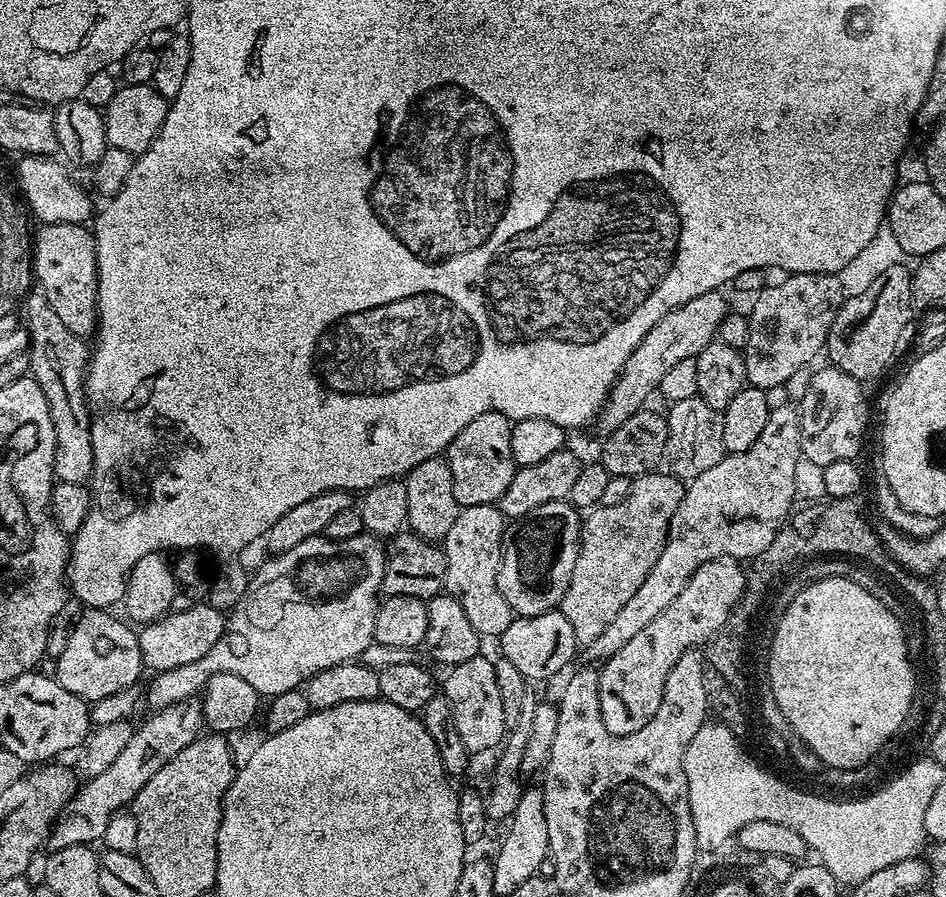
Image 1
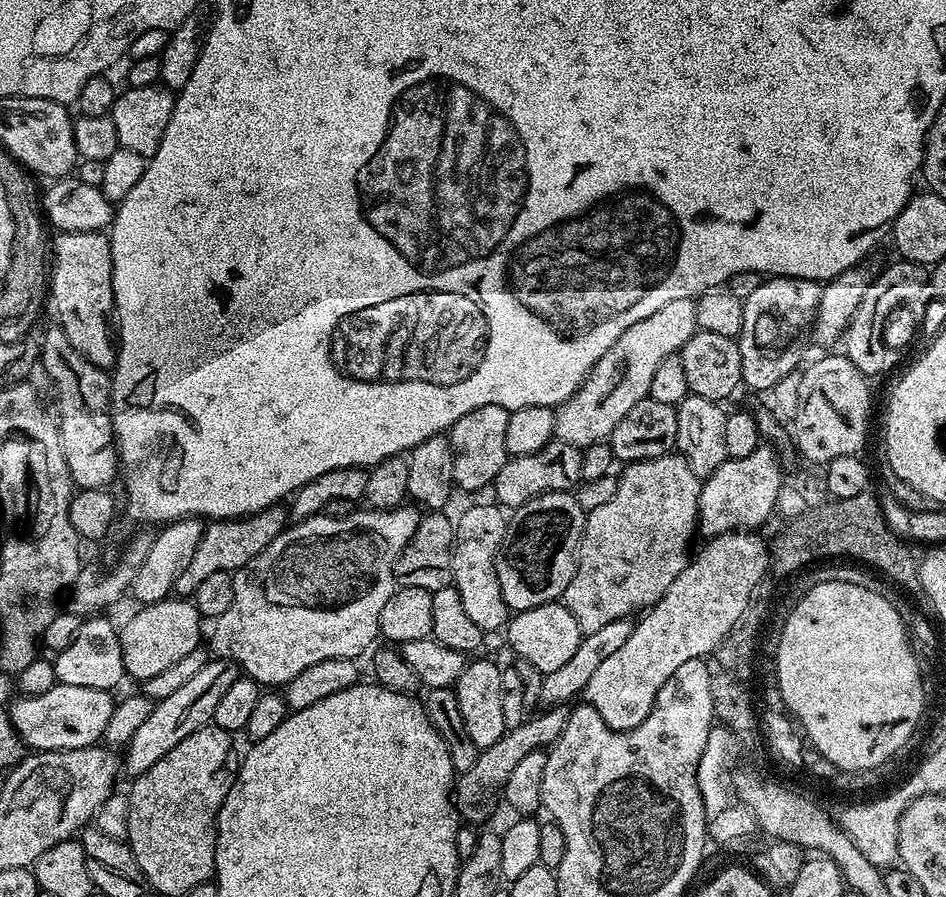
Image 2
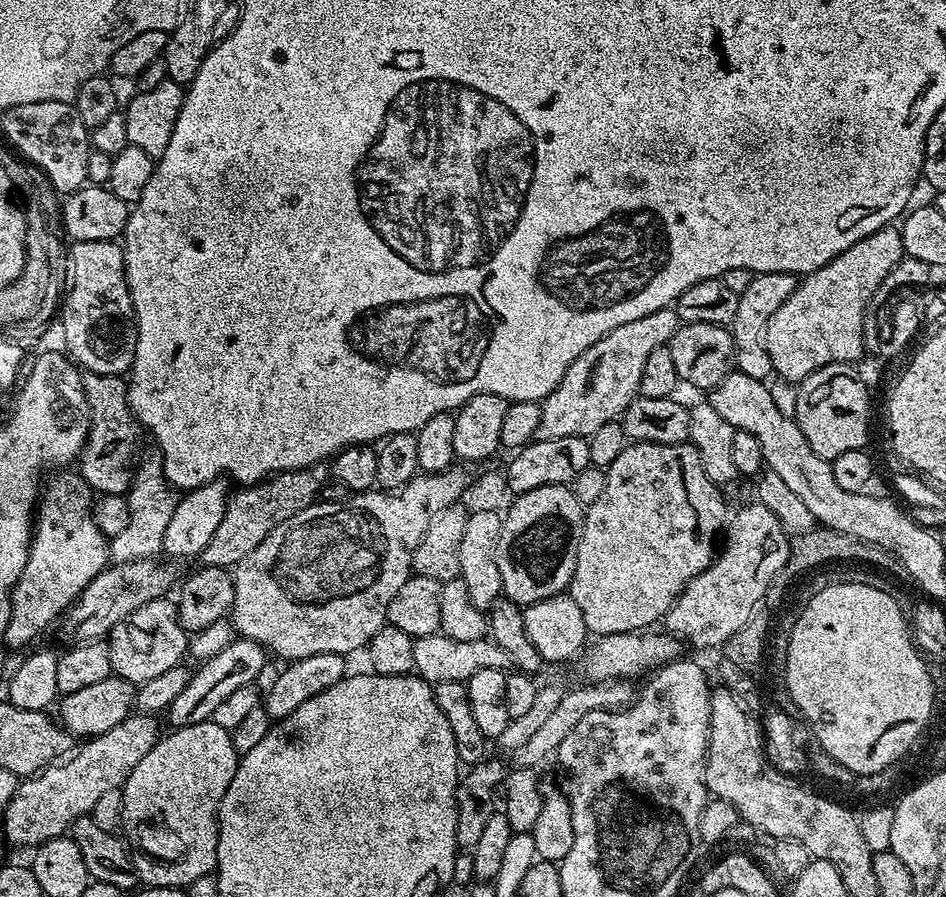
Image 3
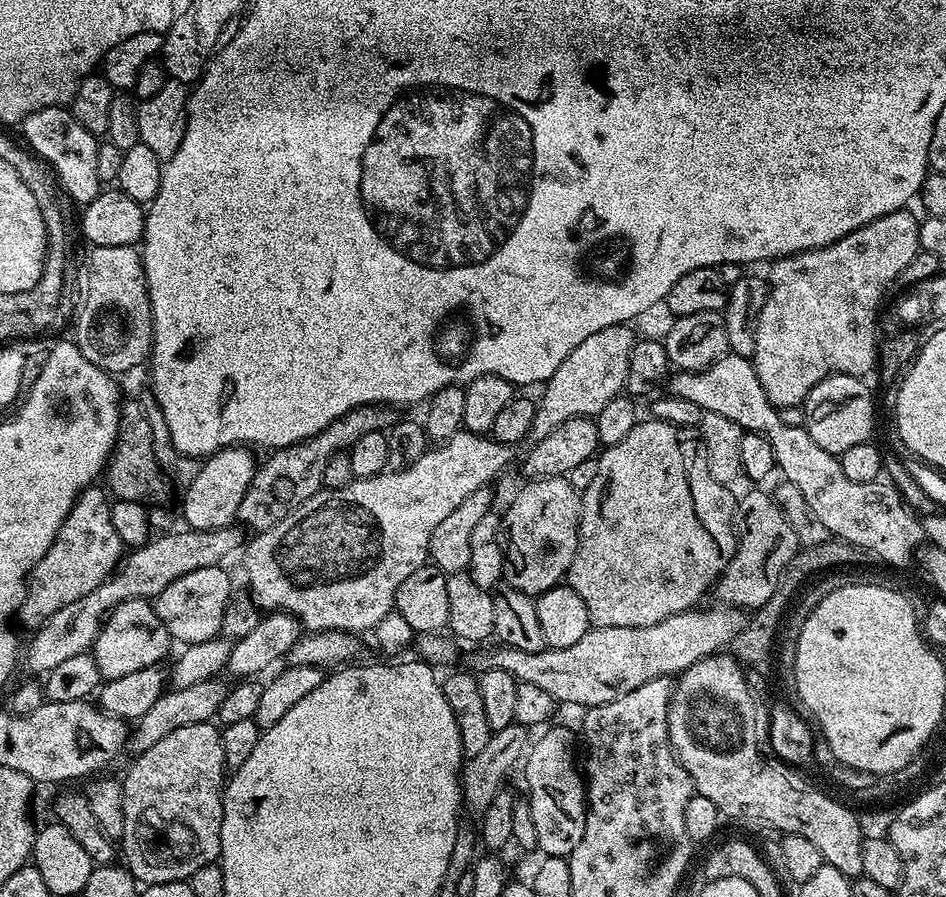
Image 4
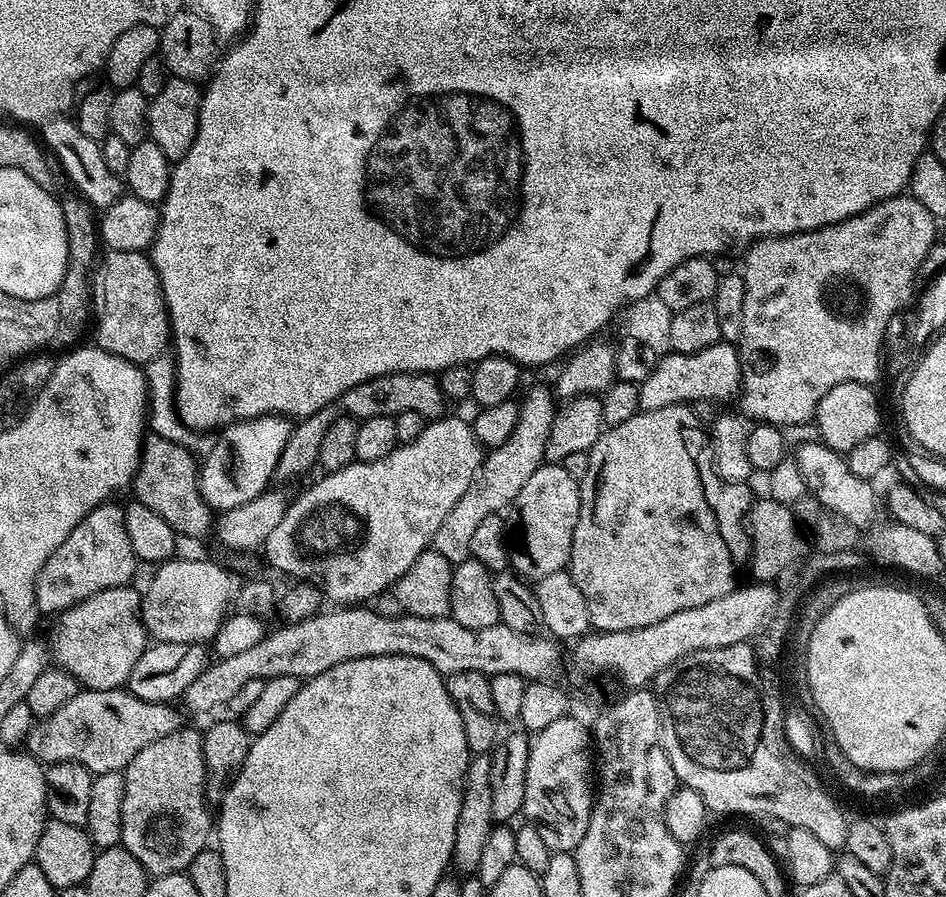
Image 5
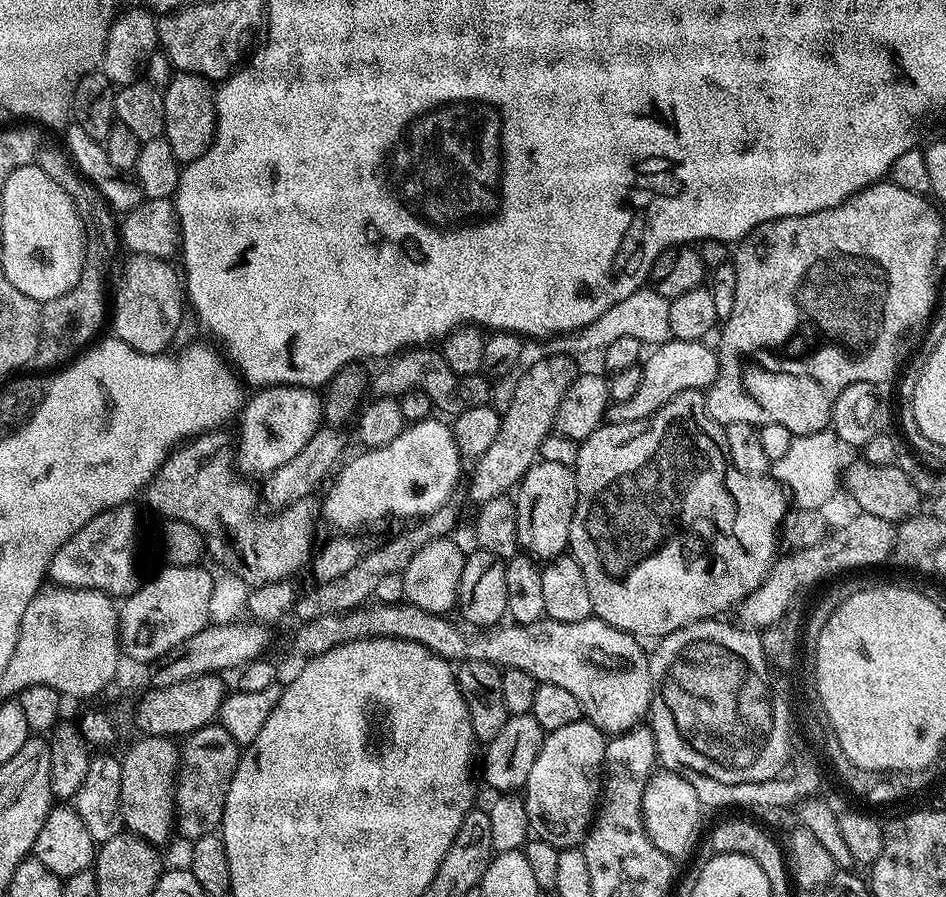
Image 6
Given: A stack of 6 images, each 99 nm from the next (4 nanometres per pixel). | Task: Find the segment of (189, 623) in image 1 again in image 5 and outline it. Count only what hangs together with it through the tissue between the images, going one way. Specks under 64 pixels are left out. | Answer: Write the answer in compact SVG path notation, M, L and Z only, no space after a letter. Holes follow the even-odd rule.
M125 586L123 588L107 588L101 592L96 592L93 596L87 596L82 602L78 602L73 608L67 608L64 612L59 613L55 617L56 625L52 628L52 642L50 641L50 656L54 661L55 667L64 668L70 674L76 676L77 682L88 690L114 690L115 688L124 688L130 678L130 670L134 670L134 662L138 662L138 658L142 658L145 648L150 643L150 637L144 628L144 621L140 615L140 606L142 596L139 591L135 592L135 587Z

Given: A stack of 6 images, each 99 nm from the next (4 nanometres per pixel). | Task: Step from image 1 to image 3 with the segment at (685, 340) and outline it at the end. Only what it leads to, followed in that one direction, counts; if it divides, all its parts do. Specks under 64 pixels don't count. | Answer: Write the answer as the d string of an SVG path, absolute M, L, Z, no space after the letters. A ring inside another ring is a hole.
M675 307L659 308L654 314L646 314L646 318L634 318L634 322L618 326L618 330L610 330L610 334L598 338L594 346L578 354L578 358L570 362L566 374L562 374L562 382L552 391L550 434L554 438L587 438L594 430L606 426L606 422L620 420L640 391L646 358L650 358L653 350L665 347L681 323Z

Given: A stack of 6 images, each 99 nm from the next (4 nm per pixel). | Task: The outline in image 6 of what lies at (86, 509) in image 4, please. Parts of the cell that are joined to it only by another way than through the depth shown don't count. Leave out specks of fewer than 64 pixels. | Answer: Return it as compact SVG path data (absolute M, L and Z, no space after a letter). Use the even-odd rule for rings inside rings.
M126 503L90 518L90 522L54 554L47 579L62 588L93 588L113 598L131 596L142 583L142 576L136 573L136 512L132 507Z

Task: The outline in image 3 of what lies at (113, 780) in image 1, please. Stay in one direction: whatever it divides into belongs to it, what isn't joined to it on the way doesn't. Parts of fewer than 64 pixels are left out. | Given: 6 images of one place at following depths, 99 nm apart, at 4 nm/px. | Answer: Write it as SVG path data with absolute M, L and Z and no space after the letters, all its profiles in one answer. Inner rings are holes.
M236 638L232 644L226 646L216 656L203 661L198 670L191 673L190 680L184 690L174 698L174 702L168 707L166 719L172 726L190 726L203 720L211 720L215 708L226 699L224 692L231 693L238 690L238 686L256 684L259 676L264 672L264 656L266 650L256 640Z

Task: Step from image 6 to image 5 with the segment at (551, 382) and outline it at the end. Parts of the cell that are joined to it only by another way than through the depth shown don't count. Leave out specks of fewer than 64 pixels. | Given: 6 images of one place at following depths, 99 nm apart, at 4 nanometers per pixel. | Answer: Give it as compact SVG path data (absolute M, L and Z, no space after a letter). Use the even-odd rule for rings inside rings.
M551 387L532 388L519 401L520 413L518 426L514 426L514 434L502 442L502 446L491 449L483 457L476 476L470 482L466 494L454 502L454 510L442 518L442 526L438 526L438 534L434 534L431 547L442 554L454 566L466 562L472 555L470 542L474 539L474 530L486 518L503 513L516 499L518 490L526 486L530 474L545 463L544 451L546 438L550 438L550 426L554 426L554 418L558 407Z

